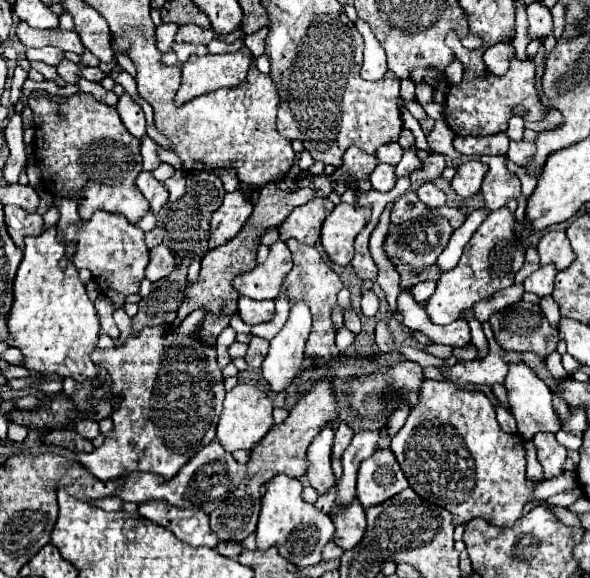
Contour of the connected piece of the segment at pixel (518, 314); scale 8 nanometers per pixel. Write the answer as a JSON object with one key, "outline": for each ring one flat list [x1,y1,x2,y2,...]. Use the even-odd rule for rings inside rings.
{"outline":[[516,302,508,308,504,308,502,312,496,312,490,316,490,326,494,332,496,342,504,348,504,350,514,350,514,352,536,352,538,356,546,358,548,354,552,354,556,350,558,344,558,330,552,328,546,320,546,316,542,314,538,304,530,304,530,302]]}

